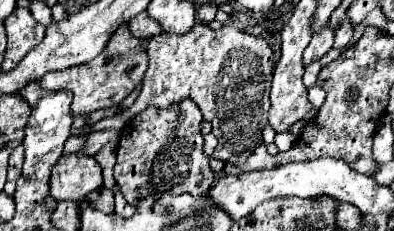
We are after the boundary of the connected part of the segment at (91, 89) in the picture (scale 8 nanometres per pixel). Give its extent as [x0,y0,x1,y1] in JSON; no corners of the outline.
[41,24,147,116]

